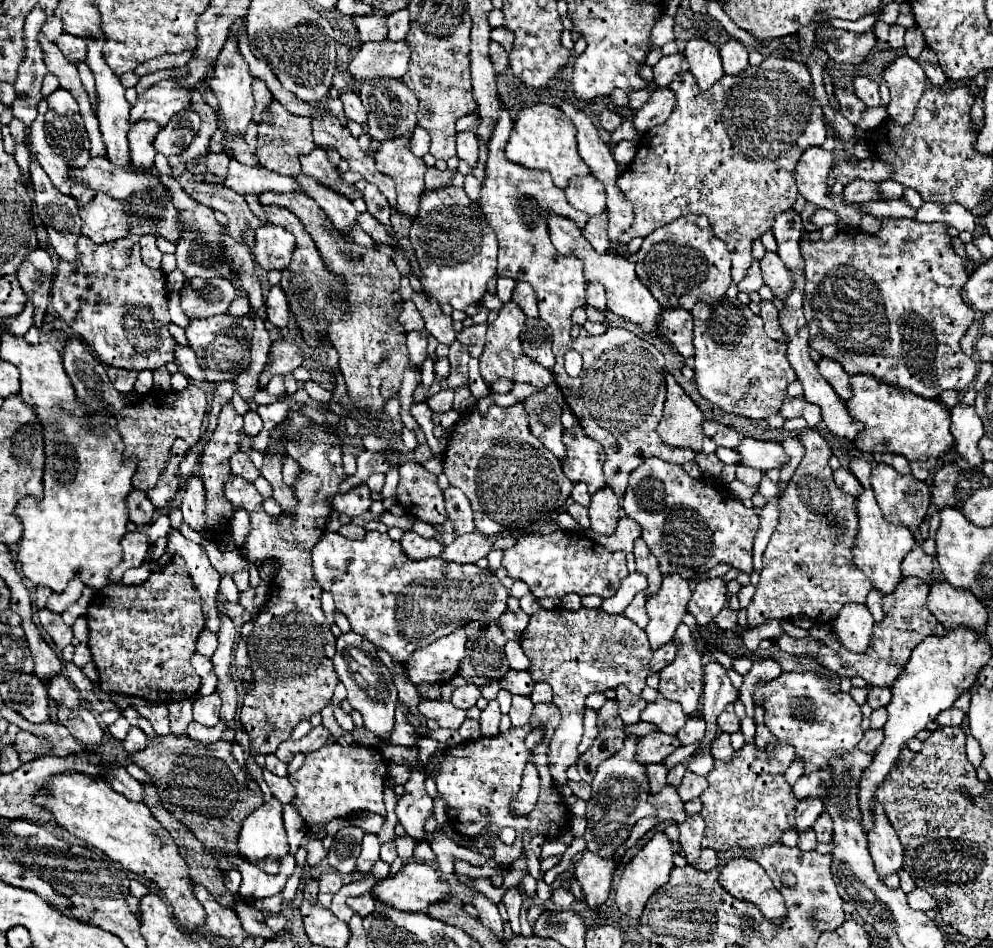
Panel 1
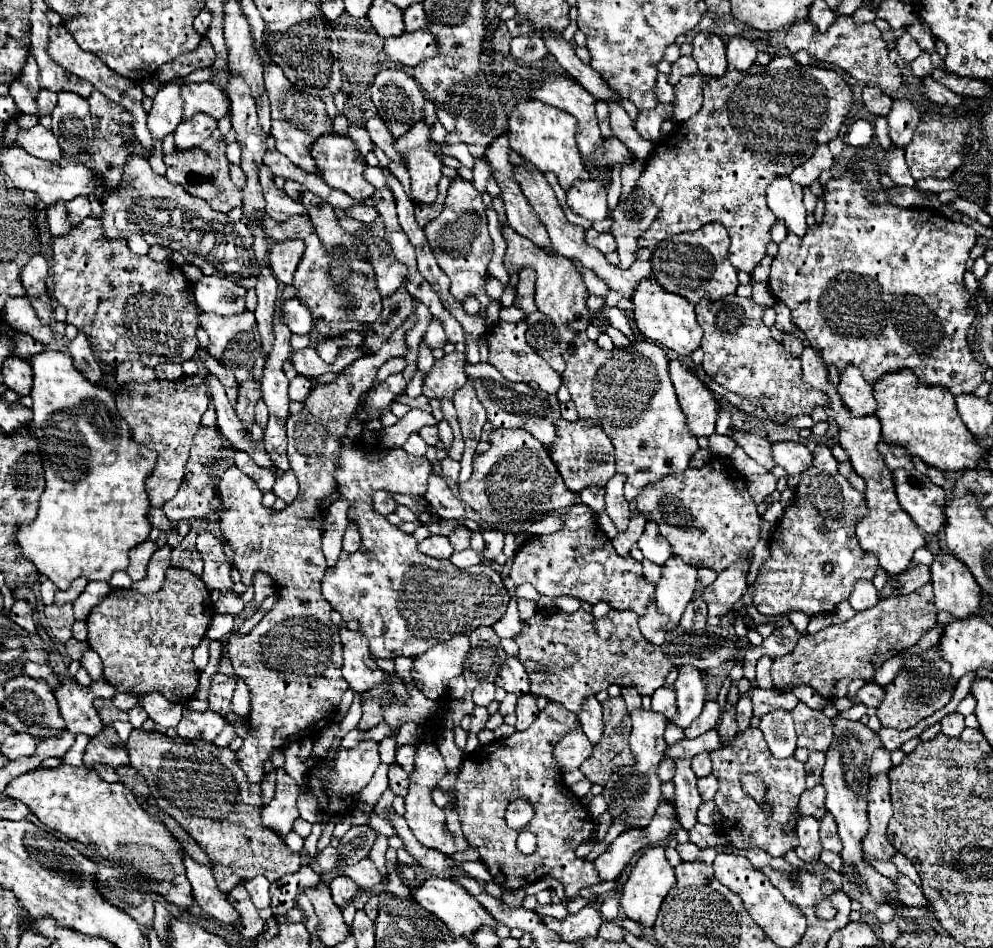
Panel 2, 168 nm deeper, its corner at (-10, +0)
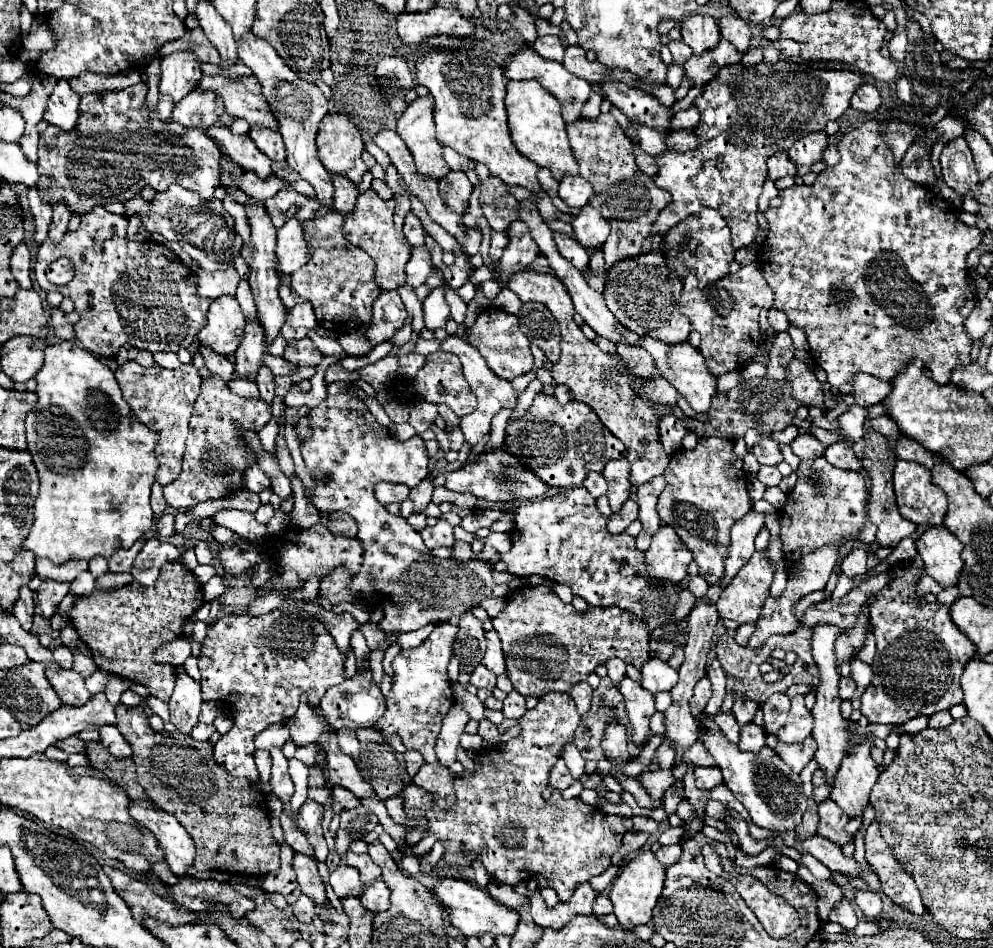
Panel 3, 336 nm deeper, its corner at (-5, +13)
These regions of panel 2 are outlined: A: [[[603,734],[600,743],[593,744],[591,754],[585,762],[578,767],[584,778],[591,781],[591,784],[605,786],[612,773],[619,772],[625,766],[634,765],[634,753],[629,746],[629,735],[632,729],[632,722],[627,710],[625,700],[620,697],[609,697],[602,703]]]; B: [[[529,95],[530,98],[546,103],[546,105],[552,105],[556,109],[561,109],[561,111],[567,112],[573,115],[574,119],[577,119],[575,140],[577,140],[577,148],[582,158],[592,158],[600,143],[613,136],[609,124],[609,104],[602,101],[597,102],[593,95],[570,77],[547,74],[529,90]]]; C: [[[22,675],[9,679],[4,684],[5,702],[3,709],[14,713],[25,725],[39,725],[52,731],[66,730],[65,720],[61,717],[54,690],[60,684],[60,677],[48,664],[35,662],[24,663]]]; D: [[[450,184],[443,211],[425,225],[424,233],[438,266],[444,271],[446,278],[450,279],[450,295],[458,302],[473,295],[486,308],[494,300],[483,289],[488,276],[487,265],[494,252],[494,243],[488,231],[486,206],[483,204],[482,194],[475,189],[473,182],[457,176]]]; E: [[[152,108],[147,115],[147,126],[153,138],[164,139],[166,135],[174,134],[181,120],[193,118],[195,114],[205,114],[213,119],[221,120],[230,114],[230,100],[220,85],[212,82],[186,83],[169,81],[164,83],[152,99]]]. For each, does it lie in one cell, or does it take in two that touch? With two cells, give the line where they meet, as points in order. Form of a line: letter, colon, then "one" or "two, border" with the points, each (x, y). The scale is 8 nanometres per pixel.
A: one
B: two, border (597, 102), (595, 104), (595, 115), (598, 129), (604, 138)
C: two, border (22, 675), (41, 678), (53, 690)
D: one
E: two, border (184, 84), (180, 88), (183, 118)

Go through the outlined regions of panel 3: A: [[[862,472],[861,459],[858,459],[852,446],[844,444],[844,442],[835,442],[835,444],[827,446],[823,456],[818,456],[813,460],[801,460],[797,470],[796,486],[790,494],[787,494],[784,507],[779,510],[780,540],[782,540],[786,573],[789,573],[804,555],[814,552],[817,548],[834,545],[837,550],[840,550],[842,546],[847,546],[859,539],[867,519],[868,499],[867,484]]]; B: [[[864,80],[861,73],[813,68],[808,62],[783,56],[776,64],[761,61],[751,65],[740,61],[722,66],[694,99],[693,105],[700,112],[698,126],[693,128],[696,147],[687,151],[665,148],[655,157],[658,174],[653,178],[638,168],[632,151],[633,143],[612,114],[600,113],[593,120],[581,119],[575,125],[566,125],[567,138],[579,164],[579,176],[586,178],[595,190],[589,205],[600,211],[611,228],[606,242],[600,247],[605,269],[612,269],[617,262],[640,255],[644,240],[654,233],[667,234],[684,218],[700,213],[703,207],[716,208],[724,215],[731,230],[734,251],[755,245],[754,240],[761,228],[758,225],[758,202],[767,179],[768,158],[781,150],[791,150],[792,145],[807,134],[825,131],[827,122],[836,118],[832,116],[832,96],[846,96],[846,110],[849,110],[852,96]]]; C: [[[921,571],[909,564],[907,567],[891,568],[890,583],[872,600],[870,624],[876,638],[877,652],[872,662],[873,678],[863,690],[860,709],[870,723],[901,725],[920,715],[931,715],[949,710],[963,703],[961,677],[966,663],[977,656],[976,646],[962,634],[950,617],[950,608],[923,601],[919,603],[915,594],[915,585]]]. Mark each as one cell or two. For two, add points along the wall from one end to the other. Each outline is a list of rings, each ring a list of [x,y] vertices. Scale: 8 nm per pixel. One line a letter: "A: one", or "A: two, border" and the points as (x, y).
A: two, border (824, 455), (830, 463), (837, 467), (861, 473)
B: two, border (653, 178), (653, 181), (669, 195), (668, 202), (650, 225), (653, 233)
C: one

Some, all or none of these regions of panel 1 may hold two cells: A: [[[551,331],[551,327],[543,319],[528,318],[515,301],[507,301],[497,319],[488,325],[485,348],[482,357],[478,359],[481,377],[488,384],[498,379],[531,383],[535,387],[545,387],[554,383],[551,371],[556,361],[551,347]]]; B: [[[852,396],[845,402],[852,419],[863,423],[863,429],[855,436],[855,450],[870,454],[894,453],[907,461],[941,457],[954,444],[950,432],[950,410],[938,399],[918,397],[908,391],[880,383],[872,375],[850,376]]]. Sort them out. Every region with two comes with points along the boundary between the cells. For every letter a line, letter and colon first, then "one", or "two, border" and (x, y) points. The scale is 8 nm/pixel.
A: two, border (527, 317), (519, 334), (520, 347), (530, 358), (551, 370)
B: one

